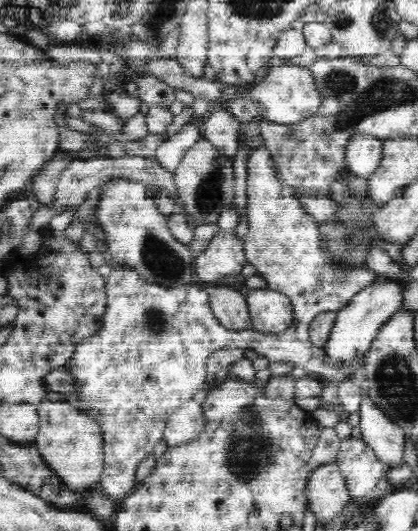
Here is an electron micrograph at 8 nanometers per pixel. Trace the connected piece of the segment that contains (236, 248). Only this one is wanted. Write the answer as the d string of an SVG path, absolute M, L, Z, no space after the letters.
M217 227L213 237L210 239L209 245L201 254L196 256L196 273L200 281L211 284L217 281L217 279L221 279L223 275L239 275L243 273L243 271L249 267L244 248L245 240L246 235L244 238L243 235L239 237L234 229L225 231Z

